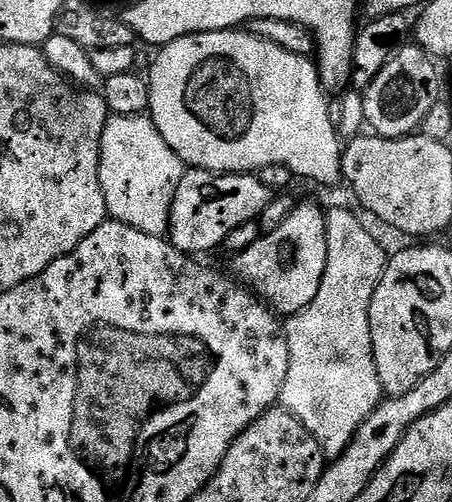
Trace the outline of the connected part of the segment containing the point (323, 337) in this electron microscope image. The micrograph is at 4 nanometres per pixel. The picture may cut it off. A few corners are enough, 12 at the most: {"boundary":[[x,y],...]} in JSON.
{"boundary":[[325,212],[315,302],[283,324],[279,404],[326,457],[383,399],[369,311],[387,251]]}

